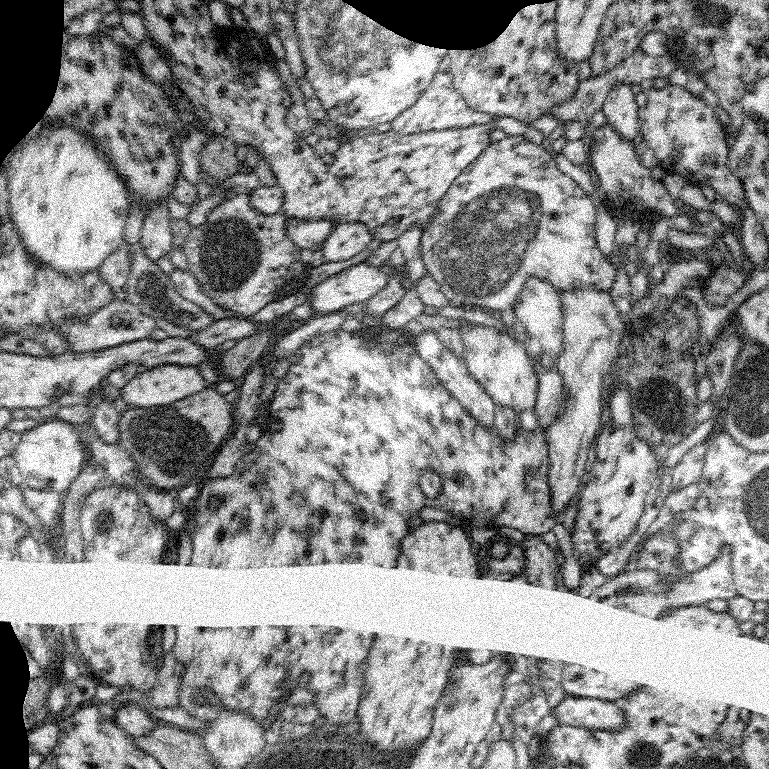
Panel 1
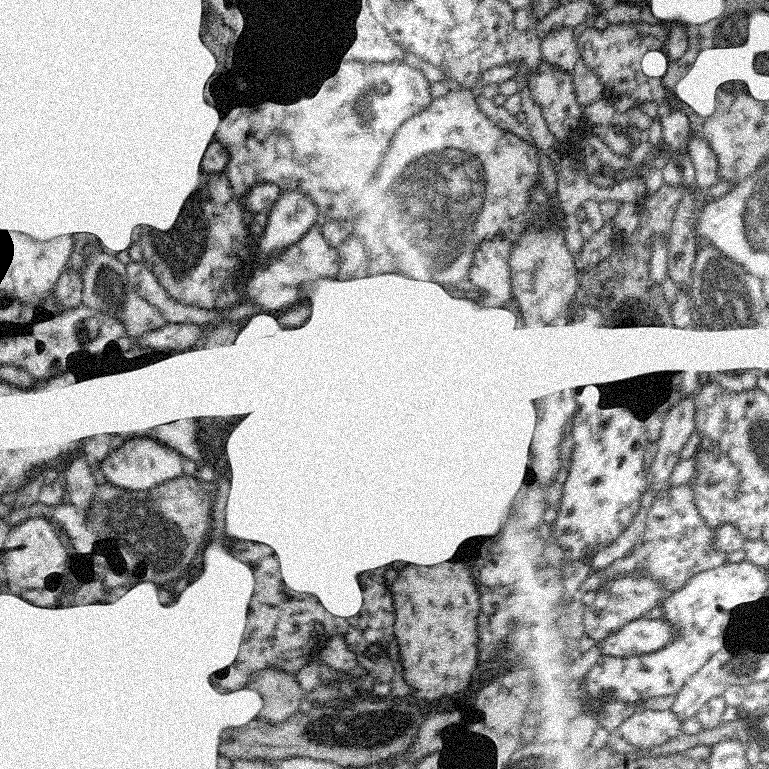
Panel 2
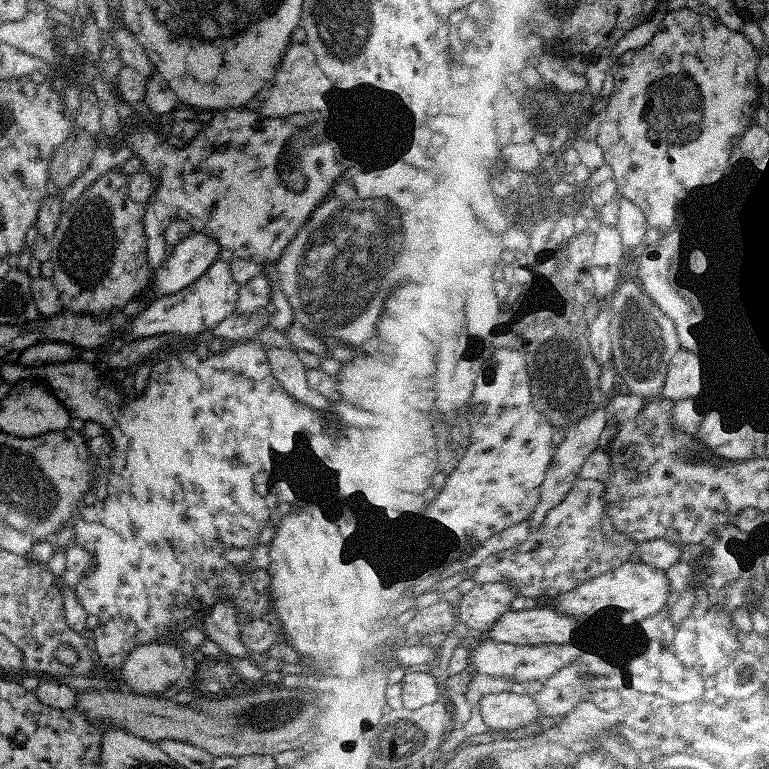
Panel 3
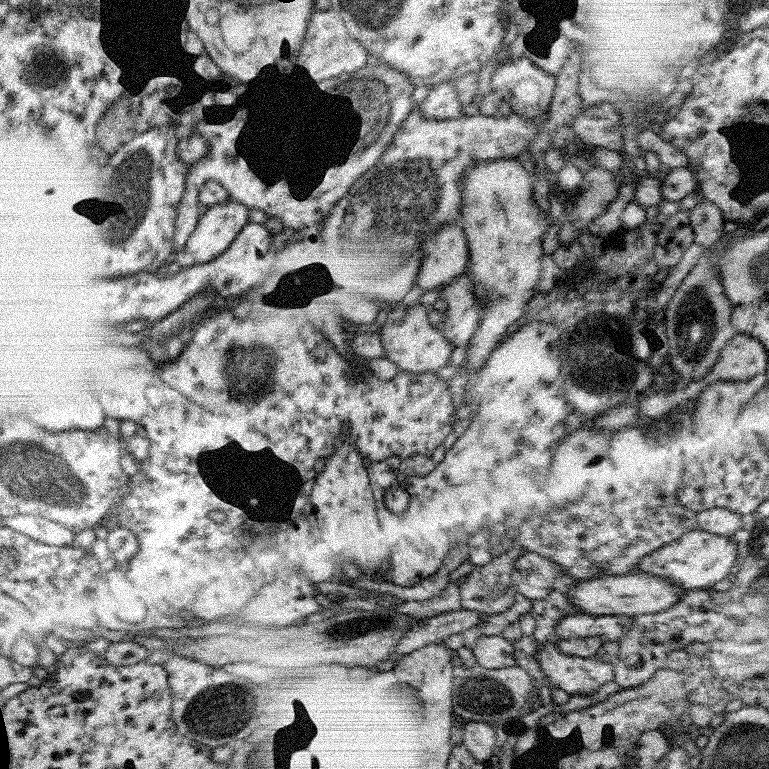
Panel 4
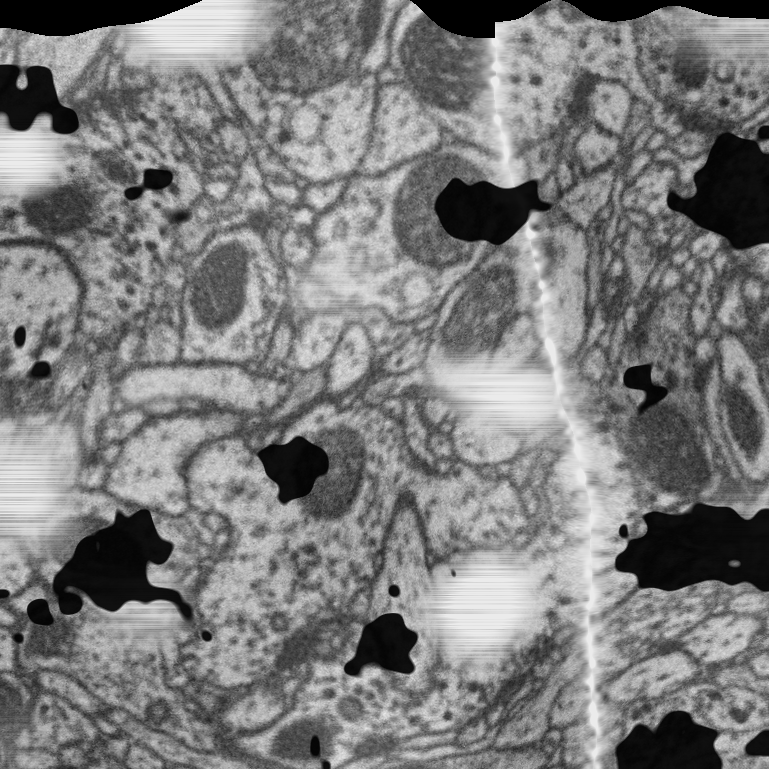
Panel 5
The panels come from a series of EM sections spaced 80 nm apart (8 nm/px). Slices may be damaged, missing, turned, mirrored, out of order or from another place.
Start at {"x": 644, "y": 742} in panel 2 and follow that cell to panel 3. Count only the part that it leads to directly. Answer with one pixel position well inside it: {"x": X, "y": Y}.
{"x": 508, "y": 712}

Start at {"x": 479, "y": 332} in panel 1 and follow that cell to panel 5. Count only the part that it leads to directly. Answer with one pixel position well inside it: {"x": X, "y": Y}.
{"x": 477, "y": 439}

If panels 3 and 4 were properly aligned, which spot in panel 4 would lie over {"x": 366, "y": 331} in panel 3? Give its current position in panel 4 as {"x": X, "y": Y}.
{"x": 405, "y": 288}

